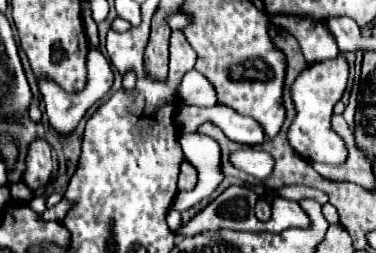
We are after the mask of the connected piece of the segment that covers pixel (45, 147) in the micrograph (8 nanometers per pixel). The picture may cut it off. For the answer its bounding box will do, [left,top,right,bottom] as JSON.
[24,139,52,191]

